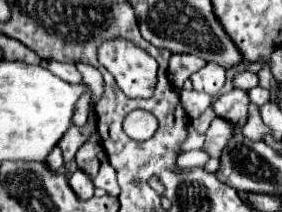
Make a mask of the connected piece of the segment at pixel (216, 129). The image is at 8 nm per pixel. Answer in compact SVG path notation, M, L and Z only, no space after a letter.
M215 117L215 119L211 121L207 133L205 133L207 141L205 141L205 147L203 147L203 149L205 149L211 157L221 157L221 151L225 149L227 141L229 141L231 137L235 137L235 133L237 133L237 129L235 129L229 121L223 121L221 117Z

